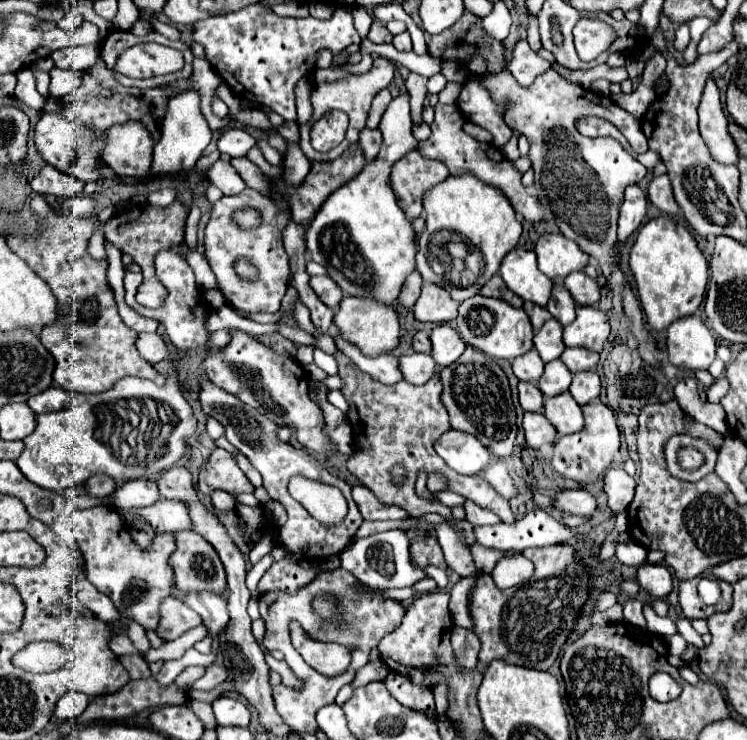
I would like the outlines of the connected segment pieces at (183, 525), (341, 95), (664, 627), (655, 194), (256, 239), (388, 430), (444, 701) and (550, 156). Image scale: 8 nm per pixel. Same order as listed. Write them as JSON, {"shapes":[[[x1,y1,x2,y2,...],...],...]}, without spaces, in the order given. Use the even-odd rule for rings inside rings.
{"shapes":[[[164,497,152,507,122,509,120,515,124,521,130,521,132,515,144,519,154,527,156,533,168,533,168,531,176,531,176,529,192,529,188,509,184,509,184,505,180,501,168,501]],[[376,57,376,59,374,59,374,67,372,67,368,73,364,73,364,75,350,75,350,77,346,77,346,79,342,79,342,81,336,81,336,83,316,85,316,87,312,89,314,115,312,115,312,119,310,119,308,123,300,125,300,149,304,151,304,155,306,155,310,161,330,161,330,159,340,157,340,153,344,153,344,149,346,149,350,143,358,141,360,131,366,127,368,109,370,109,370,103,372,103,374,95,376,95,380,89,384,89,384,87,390,85,392,75,394,75,394,65,392,65,388,59,384,59,384,57],[334,109,344,111,344,113,350,117,350,125,348,125,348,131,346,131,344,141,342,141,338,147,334,147,334,149,328,151,328,153,320,153,320,151,316,151,316,149,310,145,310,129,312,129,312,125,314,125,324,113,334,111]],[[646,599,646,603,644,603,644,617,648,621,648,631,656,637,666,639,666,637,672,637,678,633,676,623,670,617,656,615,656,611,652,609,652,599]],[[660,175,660,177,652,179,652,183,648,187,648,199,666,215,676,215,680,209,674,199,672,183,670,183,668,175]],[[246,189,236,197,222,197,214,203,212,217,206,227,206,259,218,279,224,297,234,307,246,313,274,313,282,305,290,283,290,265,288,255,280,245,280,229,284,229,284,217,280,217,280,213,276,213,276,209,272,209,272,205,268,205,268,201,260,197,260,193,252,193,252,189],[240,209,256,209,260,213,262,223,258,225,258,229,240,229,234,223,234,213],[238,259,246,259,258,269,256,279,244,281,238,277,238,273,234,271]],[[340,351,334,353,334,357,338,361,338,375,344,383,340,391,350,405,348,421,354,429,354,453,348,457,346,467,358,479,358,483,368,487,384,505,396,505,402,507,410,517,420,517,426,513,440,513,440,505,416,497,414,483,418,479,418,471,424,471,426,475,438,473,446,479,448,491,480,502,482,507,488,507,504,523,514,521,512,509,504,509,504,497,496,495,496,491,488,485,486,479,477,475,470,477,454,473,434,451,434,443,440,439,440,435,450,431,448,411,440,399,442,381,438,375,420,387,408,381,400,381,396,385,382,385,374,381,368,373,360,371],[398,463,402,463,408,471,408,481,400,487,392,485,388,479,388,469]],[[444,683,438,684,433,688,435,706,438,715,443,715,448,707,448,688]],[[548,69,548,73,538,75,530,87,518,85,508,71,496,73,492,77,486,75,486,79,482,81,484,87,492,93,494,103,508,105,508,109,504,111,506,125,512,131,526,135,530,141,530,159,532,169,536,173,534,187,548,217,556,221,562,235,576,241,580,249,584,249,588,255,596,257,602,263,602,275,606,277,608,289,616,287,614,275,622,275,620,301,624,313,632,319,632,333,638,341,638,353,642,361,648,363,652,369,660,369,660,361,654,355,658,351,656,339,644,329,644,315,640,303,620,269,620,255,616,251,618,211,624,201,624,189,644,179,648,169,640,161,630,157,628,151,624,151,624,147,616,139,586,139,574,127,576,119,580,119,582,115,602,117,610,123,616,123,620,129,628,131,640,131,640,121,632,117,628,111,620,109,610,97,600,95,598,99,580,85,562,79,554,69],[554,155,558,157,554,159]]]}

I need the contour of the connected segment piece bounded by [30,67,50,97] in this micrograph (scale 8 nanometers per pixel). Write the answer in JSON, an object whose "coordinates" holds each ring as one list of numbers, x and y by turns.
{"coordinates":[[30,67,30,71,34,73,36,85,38,85,38,93,42,93,44,97,48,97,48,83,50,83,48,71,40,71,40,69,36,69,36,67]]}

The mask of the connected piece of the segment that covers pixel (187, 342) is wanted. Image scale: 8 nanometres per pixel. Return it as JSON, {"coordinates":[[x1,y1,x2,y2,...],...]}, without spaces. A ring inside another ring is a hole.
{"coordinates":[[174,251,158,253,156,255,156,277,168,289,168,295,166,295,162,307,148,309,148,307,134,301,134,285,140,285,140,279,142,279,142,275,138,275,138,273,126,273,126,277,124,277,126,303,132,305,140,315,158,319,166,327,166,333,168,333,168,337,170,337,170,341,174,343,176,349,186,351,186,349,196,349,196,347,204,345,208,341,208,333,204,329,204,321,206,321,208,315,206,315,206,309,204,309,204,301,198,295,198,289,194,287,194,273,192,273,190,265,180,255,176,255]]}

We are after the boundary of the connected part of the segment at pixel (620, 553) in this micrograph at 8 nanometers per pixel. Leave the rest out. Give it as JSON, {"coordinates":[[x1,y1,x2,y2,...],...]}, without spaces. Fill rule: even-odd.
{"coordinates":[[630,541,630,543,618,545,618,547,616,547,615,556,618,557,622,563,626,563,626,565,634,565,634,567,638,567,638,565,644,563,646,553,648,553,648,551,646,551,640,543]]}

